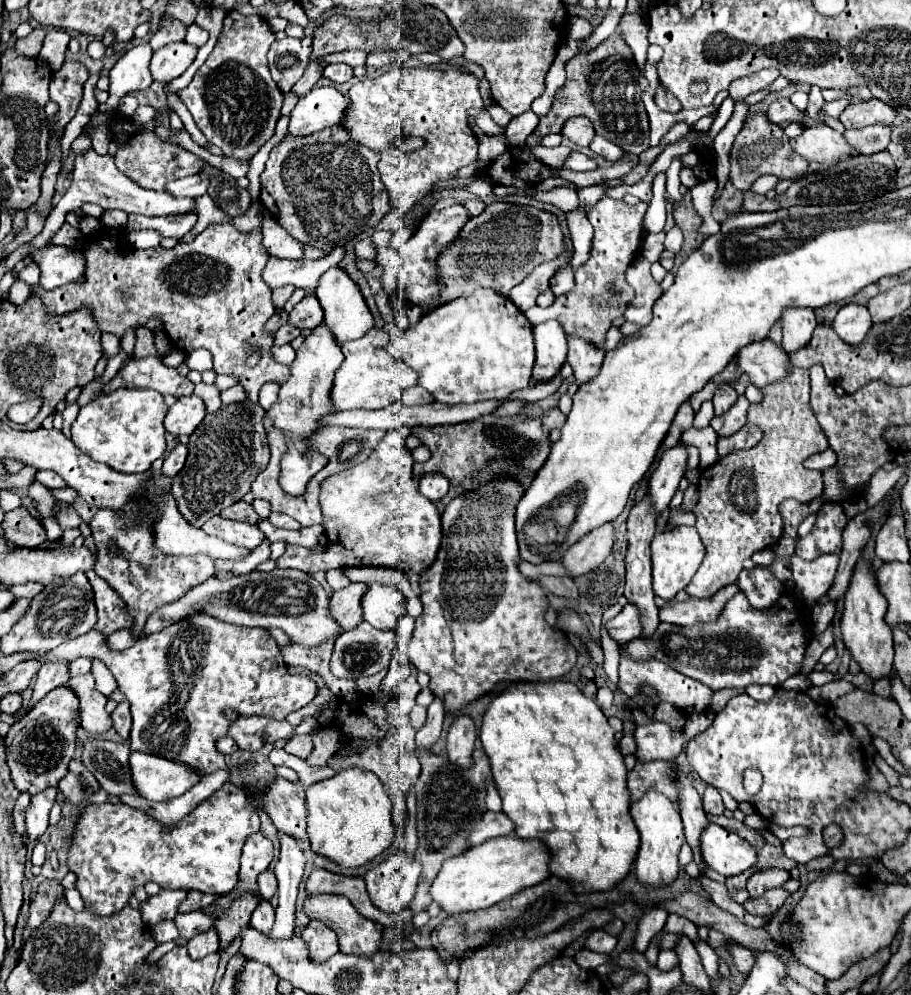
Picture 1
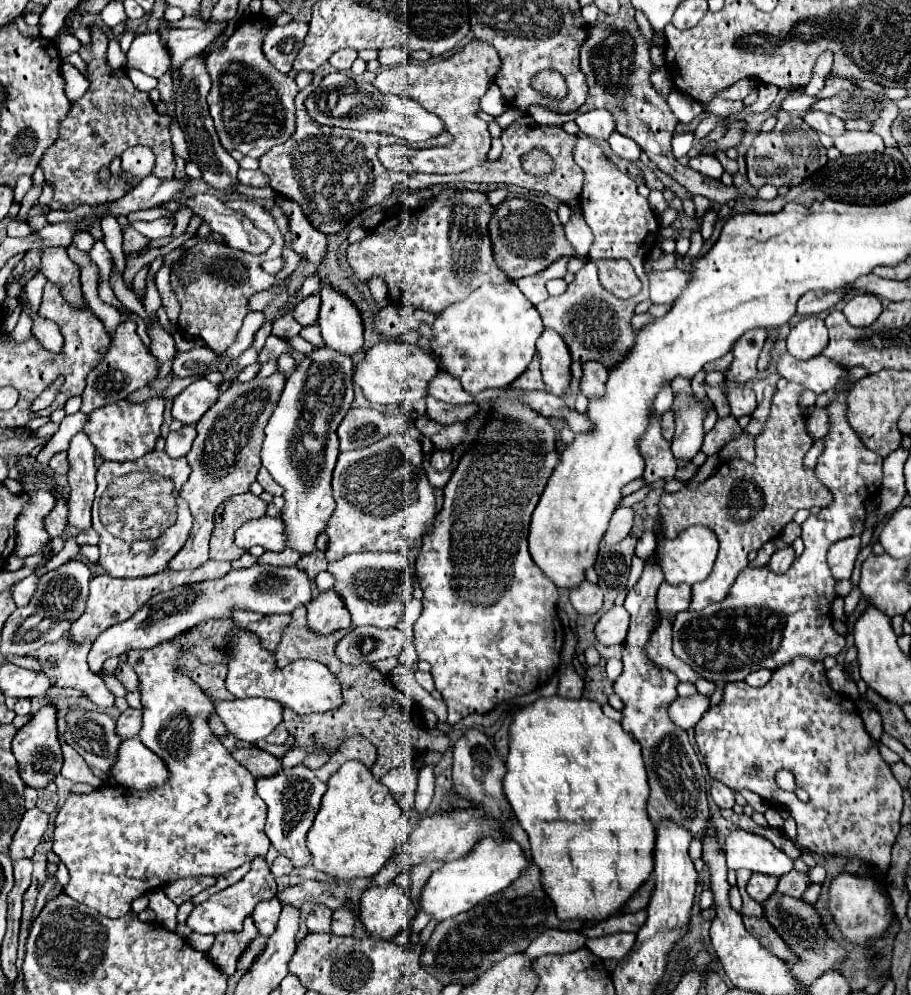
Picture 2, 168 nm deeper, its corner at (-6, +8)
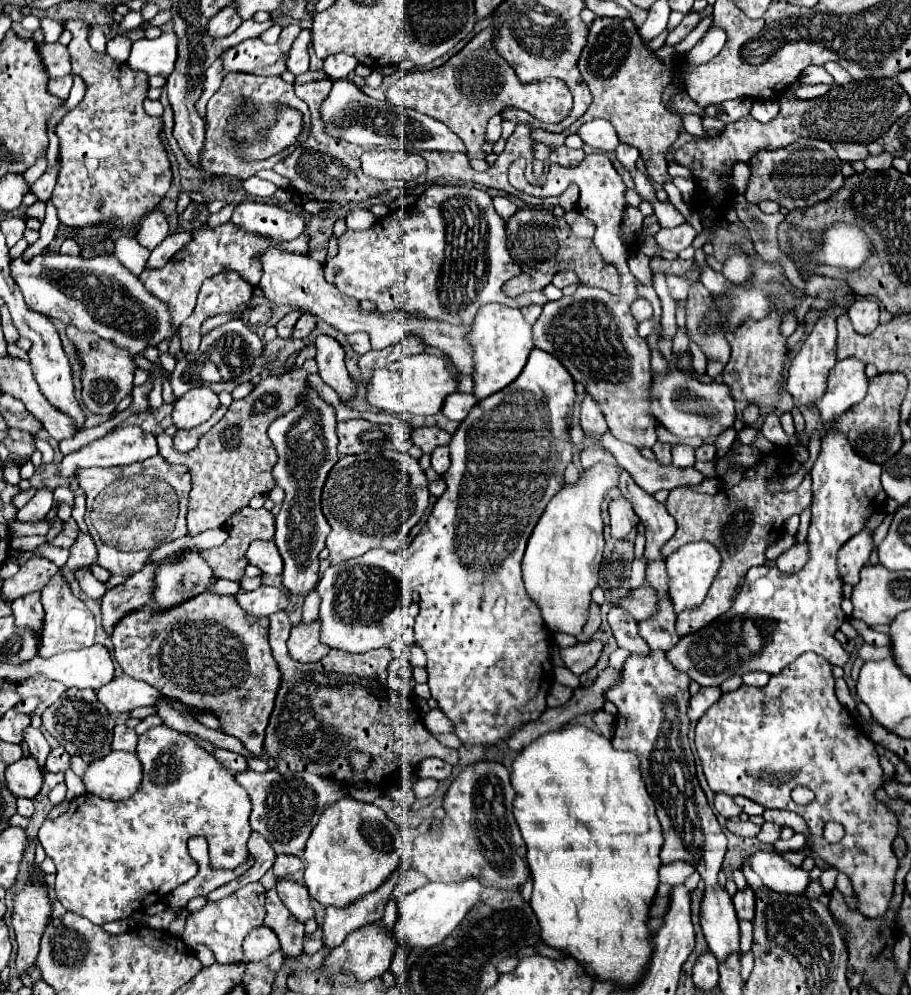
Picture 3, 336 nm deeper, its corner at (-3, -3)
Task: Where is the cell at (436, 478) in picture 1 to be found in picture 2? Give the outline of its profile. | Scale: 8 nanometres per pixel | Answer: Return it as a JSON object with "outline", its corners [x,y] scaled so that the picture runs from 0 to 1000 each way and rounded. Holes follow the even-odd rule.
{"outline":[[[476,452],[474,458],[472,458],[472,468],[479,472],[479,474],[485,474],[490,470],[494,470],[496,466],[496,456],[492,452]]]}

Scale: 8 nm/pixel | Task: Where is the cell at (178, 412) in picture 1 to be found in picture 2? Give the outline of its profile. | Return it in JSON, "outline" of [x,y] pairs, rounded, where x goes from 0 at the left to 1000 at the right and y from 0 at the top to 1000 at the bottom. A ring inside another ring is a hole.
{"outline":[[[226,380],[211,384],[200,396],[191,400],[189,420],[200,426],[215,426],[224,414],[237,404],[239,390],[231,386]]]}

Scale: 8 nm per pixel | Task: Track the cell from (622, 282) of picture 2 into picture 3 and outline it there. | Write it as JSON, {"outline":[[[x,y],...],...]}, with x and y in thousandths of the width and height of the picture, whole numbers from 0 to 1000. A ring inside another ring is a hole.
{"outline":[[[563,216],[557,222],[557,248],[563,256],[563,260],[574,268],[574,274],[554,286],[554,294],[559,298],[568,298],[576,292],[592,292],[592,290],[600,288],[605,284],[607,276],[618,270],[631,272],[636,276],[636,282],[642,286],[660,288],[668,294],[679,292],[677,270],[673,266],[664,264],[660,260],[660,256],[655,256],[655,250],[651,248],[649,240],[629,240],[629,236],[625,236],[625,226],[618,220],[614,226],[600,226],[600,224],[576,226],[576,220],[570,220],[568,216]]]}

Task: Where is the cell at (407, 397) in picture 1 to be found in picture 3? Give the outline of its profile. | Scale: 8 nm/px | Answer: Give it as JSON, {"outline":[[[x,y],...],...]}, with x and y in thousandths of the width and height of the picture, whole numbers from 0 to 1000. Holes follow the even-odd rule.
{"outline":[[[497,395],[488,401],[488,407],[486,407],[486,417],[506,425],[513,415],[517,413],[517,409],[524,405],[524,401],[519,397],[513,397],[513,395]]]}

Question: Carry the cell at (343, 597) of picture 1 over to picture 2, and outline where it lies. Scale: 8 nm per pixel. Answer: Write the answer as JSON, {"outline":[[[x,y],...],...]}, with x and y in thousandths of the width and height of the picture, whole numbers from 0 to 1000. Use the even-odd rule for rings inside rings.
{"outline":[[[369,593],[353,595],[336,609],[336,613],[338,613],[338,629],[351,637],[362,637],[367,633],[386,629],[382,611],[378,611],[378,603],[373,603]]]}

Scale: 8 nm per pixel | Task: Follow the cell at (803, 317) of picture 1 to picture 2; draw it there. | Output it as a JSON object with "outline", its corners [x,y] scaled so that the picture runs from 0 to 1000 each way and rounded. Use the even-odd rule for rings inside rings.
{"outline":[[[887,318],[878,322],[863,340],[865,354],[878,362],[898,358],[907,346],[909,346],[909,332],[905,328],[905,322],[898,318]]]}

